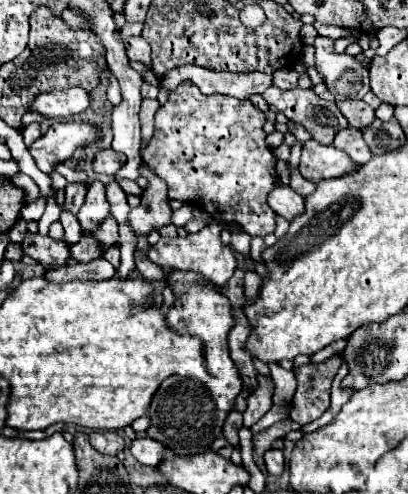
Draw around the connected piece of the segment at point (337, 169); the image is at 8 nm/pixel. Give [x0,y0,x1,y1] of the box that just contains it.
[299,140,357,182]

